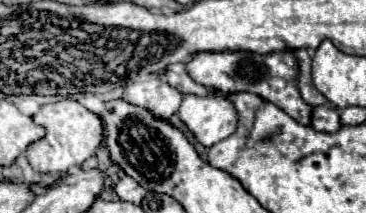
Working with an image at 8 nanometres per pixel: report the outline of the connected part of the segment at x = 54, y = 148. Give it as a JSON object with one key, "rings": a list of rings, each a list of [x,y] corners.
{"rings":[[[60,100],[56,104],[42,106],[40,112],[34,116],[34,122],[42,124],[46,130],[46,136],[30,144],[26,150],[26,158],[38,176],[37,187],[42,187],[38,186],[38,182],[42,182],[40,178],[42,174],[60,176],[66,174],[72,166],[82,166],[90,156],[94,156],[96,148],[102,142],[104,128],[100,118],[86,110],[82,104],[78,104],[76,100]]]}

